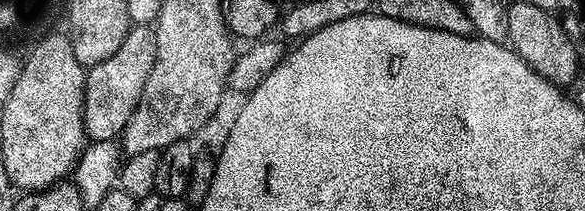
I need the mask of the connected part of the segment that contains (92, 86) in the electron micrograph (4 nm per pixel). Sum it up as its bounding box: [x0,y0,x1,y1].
[83,25,157,142]

